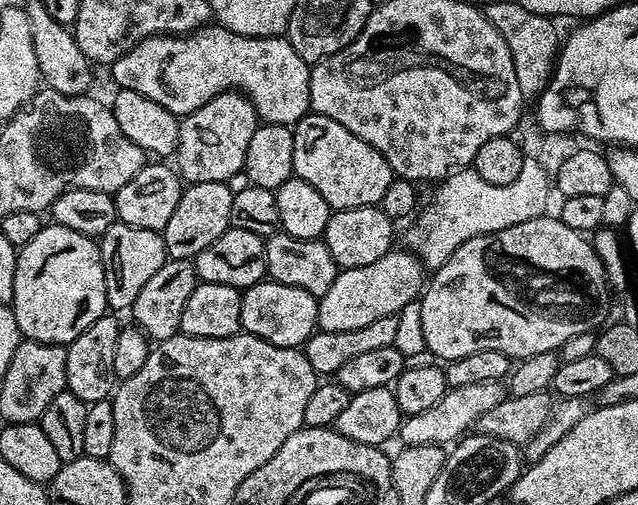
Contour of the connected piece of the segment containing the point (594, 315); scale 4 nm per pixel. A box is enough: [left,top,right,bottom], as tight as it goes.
[418,214,606,362]

